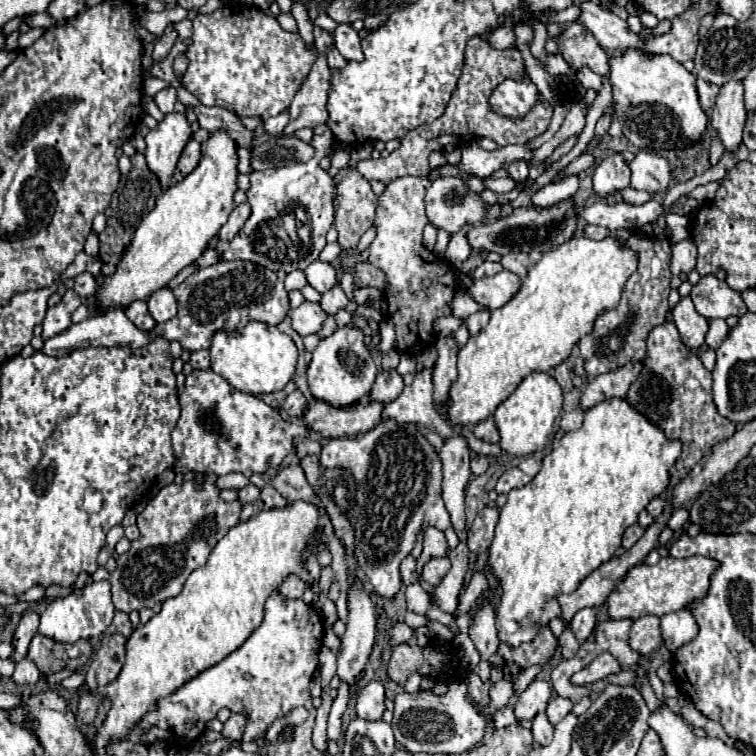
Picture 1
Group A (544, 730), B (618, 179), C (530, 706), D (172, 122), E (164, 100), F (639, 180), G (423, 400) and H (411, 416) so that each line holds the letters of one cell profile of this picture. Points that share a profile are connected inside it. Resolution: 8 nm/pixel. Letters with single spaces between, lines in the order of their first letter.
A
B
C
D
E
F
G H

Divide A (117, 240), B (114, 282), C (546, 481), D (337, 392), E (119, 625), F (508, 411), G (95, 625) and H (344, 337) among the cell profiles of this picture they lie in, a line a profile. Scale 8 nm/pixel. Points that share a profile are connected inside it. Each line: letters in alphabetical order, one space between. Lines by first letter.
A
B
C
D H
E
F
G

